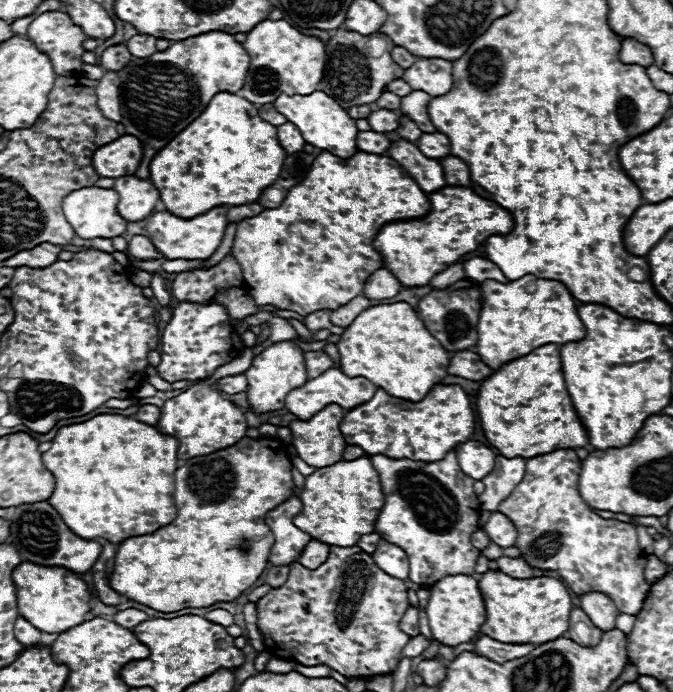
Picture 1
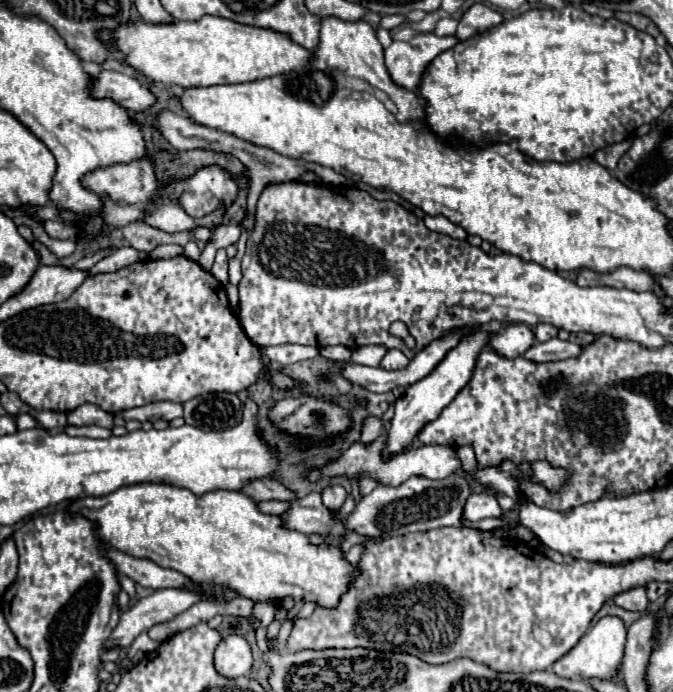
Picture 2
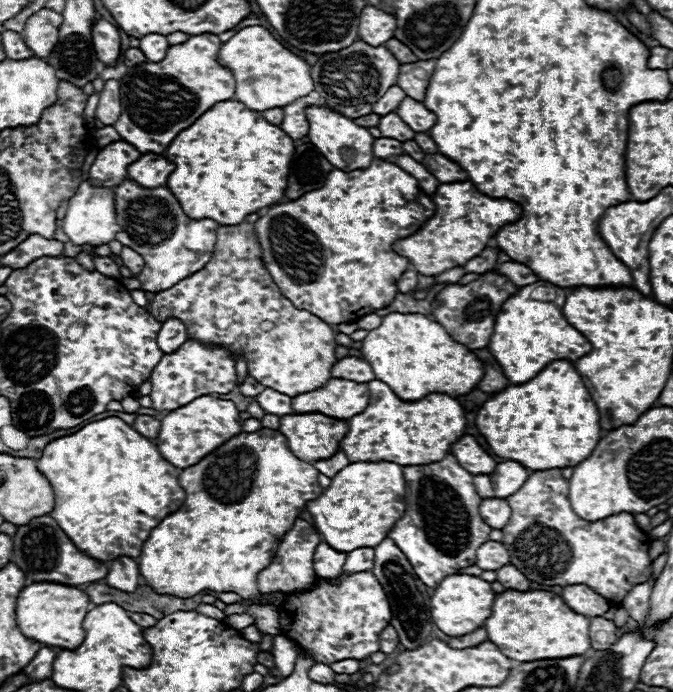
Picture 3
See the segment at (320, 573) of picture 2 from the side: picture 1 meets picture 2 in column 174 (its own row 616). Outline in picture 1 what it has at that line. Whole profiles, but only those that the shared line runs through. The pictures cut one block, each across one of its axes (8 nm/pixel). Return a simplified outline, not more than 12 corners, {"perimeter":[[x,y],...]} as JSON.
{"perimeter":[[478,580],[480,632],[506,644],[546,644],[570,628],[560,580]]}

